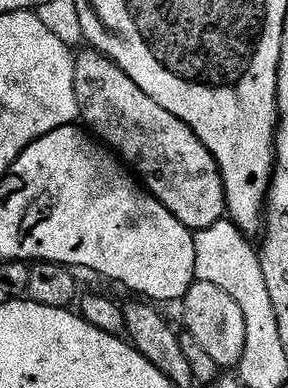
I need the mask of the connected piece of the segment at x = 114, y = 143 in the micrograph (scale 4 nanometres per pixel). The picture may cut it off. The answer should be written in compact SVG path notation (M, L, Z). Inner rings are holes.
M86 50L75 55L75 92L90 134L106 144L181 225L193 233L217 225L227 215L227 198L213 153L185 121L173 117L169 109L161 109L113 60L100 51Z

